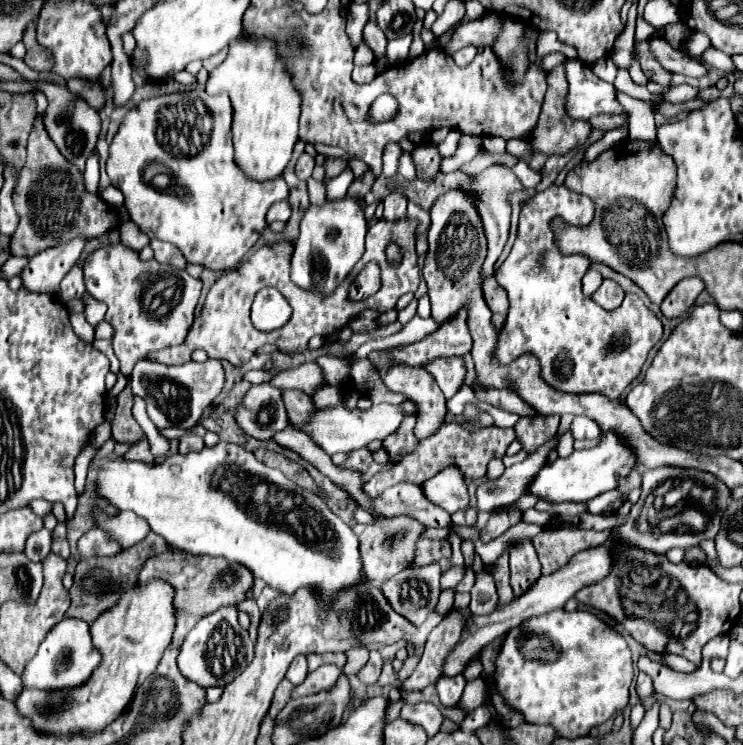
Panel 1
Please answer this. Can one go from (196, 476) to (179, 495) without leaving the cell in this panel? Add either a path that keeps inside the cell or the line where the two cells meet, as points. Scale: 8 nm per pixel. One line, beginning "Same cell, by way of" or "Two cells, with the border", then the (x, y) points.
Same cell, by way of (190, 488)

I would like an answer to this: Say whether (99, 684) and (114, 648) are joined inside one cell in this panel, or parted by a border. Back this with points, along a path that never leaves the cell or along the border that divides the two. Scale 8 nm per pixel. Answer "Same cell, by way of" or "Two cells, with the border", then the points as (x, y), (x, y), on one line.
Same cell, by way of (105, 666)

